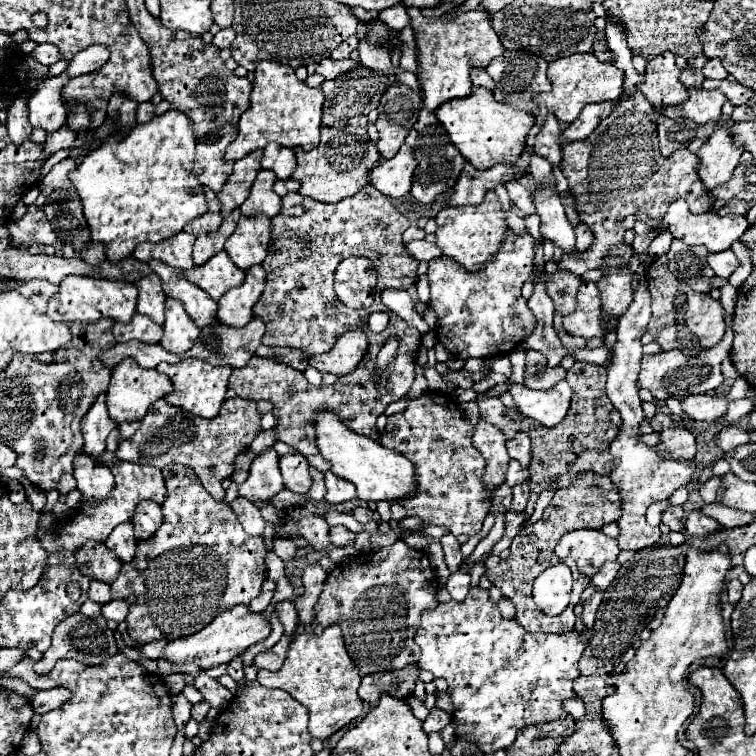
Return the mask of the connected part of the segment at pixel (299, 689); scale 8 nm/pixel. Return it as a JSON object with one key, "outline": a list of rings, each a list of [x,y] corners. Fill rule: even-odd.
{"outline":[[[329,626],[323,634],[295,634],[283,666],[277,672],[259,670],[257,682],[265,688],[281,688],[299,700],[311,714],[309,732],[319,740],[327,740],[363,714],[363,702],[357,696],[361,686],[359,668],[345,650],[339,626]]]}

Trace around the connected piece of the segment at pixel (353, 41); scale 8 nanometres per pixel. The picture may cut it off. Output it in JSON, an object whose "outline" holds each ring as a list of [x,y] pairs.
{"outline":[[[351,36],[351,38],[347,38],[345,42],[341,42],[333,52],[331,52],[331,58],[335,58],[335,60],[339,60],[339,58],[349,58],[349,54],[357,48],[357,36]]]}

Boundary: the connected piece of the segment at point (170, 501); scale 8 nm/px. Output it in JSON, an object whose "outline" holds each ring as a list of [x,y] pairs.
{"outline":[[[169,464],[163,468],[167,482],[167,498],[163,508],[163,526],[149,540],[137,544],[137,554],[133,562],[123,564],[119,578],[111,584],[113,598],[131,600],[129,606],[129,636],[137,644],[149,644],[155,640],[175,640],[185,638],[197,630],[203,630],[213,618],[237,604],[249,604],[261,592],[265,580],[265,544],[261,538],[253,538],[243,532],[231,504],[217,502],[203,484],[197,480],[195,472],[183,464]]]}

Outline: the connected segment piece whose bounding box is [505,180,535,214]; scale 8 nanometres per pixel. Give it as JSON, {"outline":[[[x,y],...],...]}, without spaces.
{"outline":[[[517,180],[507,182],[505,188],[507,188],[509,196],[511,196],[511,202],[513,202],[519,210],[523,210],[525,214],[533,214],[533,212],[535,212],[535,208],[533,208],[533,194],[531,194],[529,188],[523,188],[523,184],[519,184]]]}

